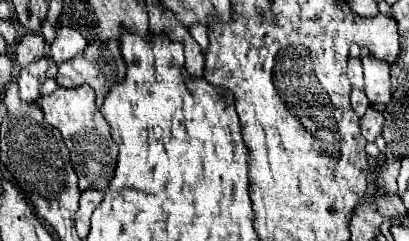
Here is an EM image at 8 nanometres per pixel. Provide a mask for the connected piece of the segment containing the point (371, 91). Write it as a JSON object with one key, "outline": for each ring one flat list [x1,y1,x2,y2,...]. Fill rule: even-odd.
{"outline":[[365,55,363,59,365,69,365,95,373,103,389,103,391,101,391,75,389,65,379,61,373,55]]}

